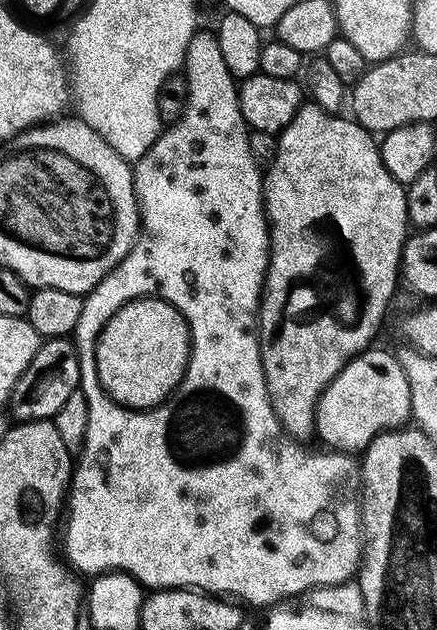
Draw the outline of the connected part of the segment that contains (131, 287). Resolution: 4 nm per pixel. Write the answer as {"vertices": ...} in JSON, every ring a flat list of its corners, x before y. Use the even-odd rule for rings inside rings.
{"vertices":[[199,30,191,38,185,55,183,75,188,84,185,112,162,131,151,150,141,160,136,161,133,168,133,179,141,210,141,231,137,241,128,255,87,293,83,314,79,318,79,326,72,334,77,352,81,355,79,391,85,395,89,403,89,426,88,434,85,436,85,446,76,457,75,467,71,472,71,495,68,497,67,511,63,516,63,528,65,524,63,556,78,573,86,572,86,577,89,578,99,576,102,572,120,570,126,572,128,576,134,576,146,590,191,588,222,598,232,598,242,605,254,604,257,608,268,609,270,606,292,601,289,600,292,596,300,597,302,594,312,592,314,588,329,588,333,584,344,584,358,575,363,555,359,488,358,485,357,488,353,485,352,466,337,464,339,456,336,451,312,452,311,449,304,448,301,445,304,443,298,437,292,436,281,425,265,385,265,375,261,365,259,313,261,294,265,286,265,272,269,269,270,243,269,222,265,215,263,168,255,155,251,127,241,111,238,81,227,68,217,37,212,31],[142,296,161,297,177,307,185,316,189,324,189,363,173,395,164,404,149,411,133,411,116,404,100,385,96,374,96,342,108,319,125,303]]}

